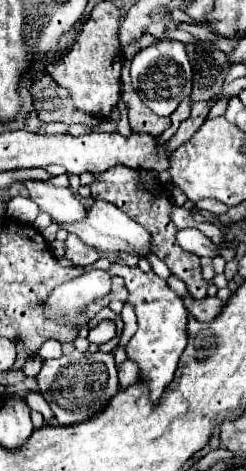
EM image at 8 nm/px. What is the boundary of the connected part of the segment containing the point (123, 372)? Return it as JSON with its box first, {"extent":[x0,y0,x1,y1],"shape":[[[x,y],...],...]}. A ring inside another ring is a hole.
{"extent":[118,360,140,388],"shape":[[[126,360],[118,366],[118,378],[120,378],[120,386],[126,388],[134,382],[138,382],[140,372],[138,372],[138,364],[134,364],[134,360]]]}

